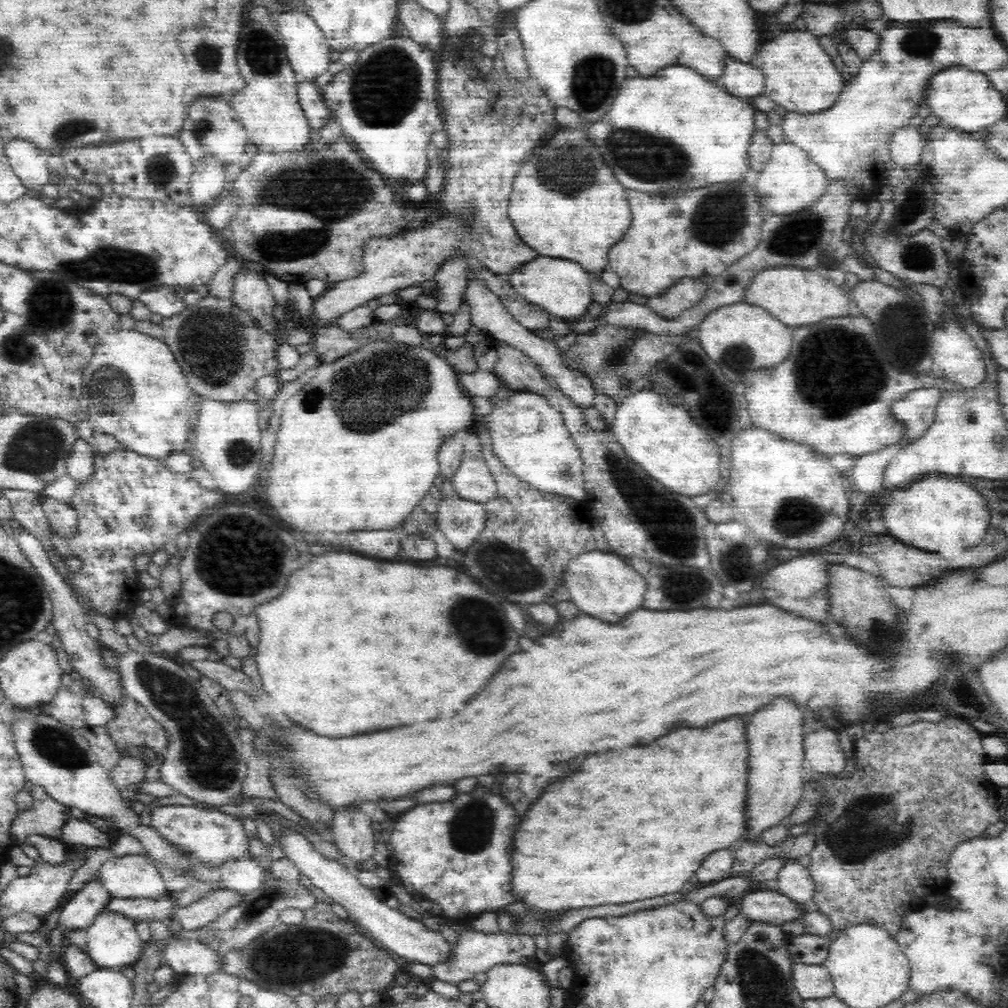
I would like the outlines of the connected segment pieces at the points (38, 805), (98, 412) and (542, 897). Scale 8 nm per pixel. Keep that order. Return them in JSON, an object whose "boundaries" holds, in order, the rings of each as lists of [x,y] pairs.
{"boundaries":[[[[42,784],[31,787],[34,797],[32,808],[18,813],[16,823],[13,824],[13,833],[19,839],[30,832],[37,832],[44,836],[60,838],[67,824],[74,820],[72,807],[62,804],[54,798]]],[[[132,329],[107,333],[98,343],[92,364],[88,364],[83,373],[83,397],[80,402],[94,430],[112,435],[123,448],[139,455],[166,459],[170,454],[186,451],[190,432],[188,406],[192,404],[190,396],[194,391],[190,390],[186,377],[163,340]]],[[[734,714],[710,726],[694,726],[694,728],[678,728],[666,736],[660,736],[648,746],[630,746],[630,748],[614,748],[610,752],[600,752],[598,756],[590,756],[584,762],[584,770],[576,772],[574,778],[566,780],[566,784],[550,784],[546,792],[540,796],[536,806],[530,810],[530,816],[522,820],[518,827],[517,848],[514,865],[518,864],[517,878],[514,888],[521,892],[524,902],[539,908],[572,908],[572,906],[594,906],[597,904],[620,904],[630,901],[650,899],[662,894],[670,894],[680,890],[690,878],[695,876],[708,856],[718,851],[733,851],[746,836],[749,828],[749,788],[750,774],[750,740],[748,740],[748,718],[746,714]]]]}

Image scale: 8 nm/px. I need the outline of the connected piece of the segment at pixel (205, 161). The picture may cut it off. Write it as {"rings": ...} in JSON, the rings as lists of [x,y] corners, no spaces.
{"rings":[[[206,155],[194,159],[192,182],[190,192],[193,193],[198,208],[206,201],[216,197],[226,183],[226,162],[219,156]]]}

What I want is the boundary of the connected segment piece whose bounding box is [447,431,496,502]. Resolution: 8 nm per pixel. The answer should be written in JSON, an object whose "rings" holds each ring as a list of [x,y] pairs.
{"rings":[[[467,431],[458,466],[447,475],[458,497],[484,502],[494,496],[496,483],[486,466],[478,436]]]}

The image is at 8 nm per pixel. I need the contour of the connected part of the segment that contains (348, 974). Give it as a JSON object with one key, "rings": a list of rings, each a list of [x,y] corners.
{"rings":[[[320,903],[305,910],[304,922],[300,924],[288,924],[279,920],[274,926],[262,930],[258,936],[250,938],[246,944],[238,944],[216,956],[216,963],[218,966],[212,971],[250,981],[267,991],[282,992],[294,1002],[300,994],[308,994],[317,1003],[334,1003],[334,1005],[350,994],[358,995],[358,999],[364,992],[386,994],[389,989],[394,988],[395,980],[398,980],[401,971],[379,942],[370,937],[360,926],[337,917],[328,903]]]}

